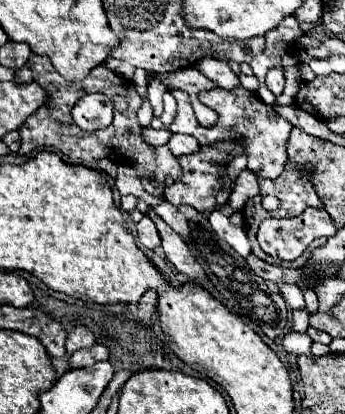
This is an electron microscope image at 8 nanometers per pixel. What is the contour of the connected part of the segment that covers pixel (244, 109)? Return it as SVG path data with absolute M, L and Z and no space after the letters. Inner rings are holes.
M239 86L235 90L215 88L215 90L209 90L209 92L201 92L199 94L201 104L215 110L217 116L219 116L217 122L211 128L199 128L197 126L197 118L195 118L195 112L193 112L191 104L189 104L189 94L187 92L175 90L175 88L169 88L169 92L177 100L177 118L169 126L169 130L173 134L189 134L189 136L197 138L199 144L215 144L215 142L227 140L227 138L243 140L247 144L247 170L251 170L251 172L263 172L265 170L265 174L257 174L257 176L259 178L269 178L269 180L271 178L275 180L275 176L279 176L285 170L285 164L287 164L285 144L287 144L287 136L289 136L293 126L289 124L289 120L281 118L265 102L261 102L261 98L255 92L249 92L243 86Z

